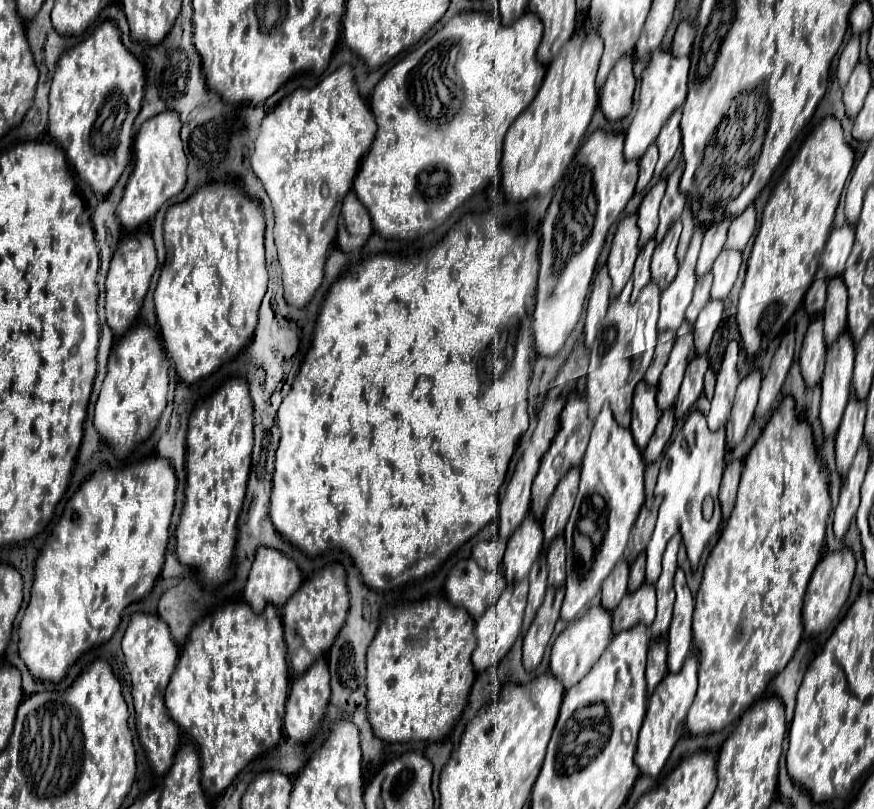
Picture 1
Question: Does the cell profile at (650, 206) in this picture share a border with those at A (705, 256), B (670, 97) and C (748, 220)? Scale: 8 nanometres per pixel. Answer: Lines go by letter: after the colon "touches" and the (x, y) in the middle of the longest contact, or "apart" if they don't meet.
A: apart
B: apart
C: apart

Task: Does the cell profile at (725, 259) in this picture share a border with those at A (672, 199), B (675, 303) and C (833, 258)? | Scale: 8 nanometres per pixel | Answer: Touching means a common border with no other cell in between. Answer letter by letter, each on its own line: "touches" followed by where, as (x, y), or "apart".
A: apart
B: apart
C: apart

